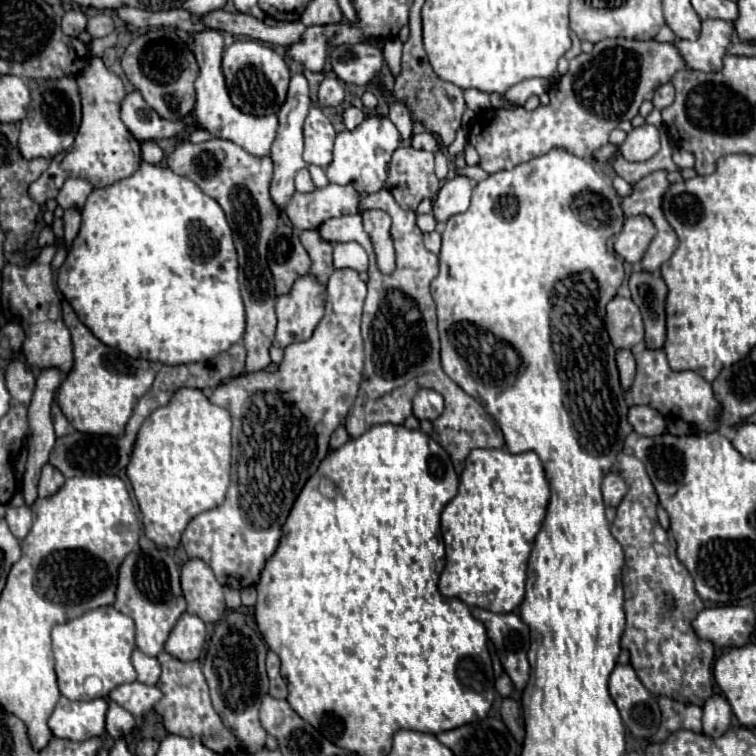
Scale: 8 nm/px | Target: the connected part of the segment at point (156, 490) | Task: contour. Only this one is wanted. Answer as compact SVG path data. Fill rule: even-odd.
M196 388L176 390L176 394L170 398L166 406L156 408L144 420L142 428L138 430L138 438L136 438L126 474L132 482L134 496L142 512L144 534L158 546L176 548L180 544L180 536L186 524L196 514L216 508L224 502L224 496L230 484L230 450L232 450L230 428L232 428L230 414L224 408L210 404L204 392Z

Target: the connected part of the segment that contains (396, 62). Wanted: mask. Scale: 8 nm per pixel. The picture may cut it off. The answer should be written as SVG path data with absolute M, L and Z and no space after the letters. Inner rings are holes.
M398 38L388 40L384 44L384 58L386 58L386 64L390 66L394 76L400 72L400 56L402 56L402 42Z

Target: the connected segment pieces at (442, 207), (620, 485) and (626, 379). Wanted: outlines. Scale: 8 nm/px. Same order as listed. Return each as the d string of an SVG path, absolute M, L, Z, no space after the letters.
M456 176L452 180L446 180L438 196L434 198L432 214L436 222L446 222L450 216L466 212L470 206L470 194L472 194L472 186L468 178Z
M610 472L610 474L604 478L604 482L602 482L604 504L606 504L606 506L618 506L618 504L620 504L620 500L624 498L626 490L628 490L628 488L626 488L624 480L622 480L618 474Z
M618 350L616 352L616 362L618 362L618 370L620 370L620 382L622 388L628 390L634 382L634 374L636 374L636 362L630 350Z

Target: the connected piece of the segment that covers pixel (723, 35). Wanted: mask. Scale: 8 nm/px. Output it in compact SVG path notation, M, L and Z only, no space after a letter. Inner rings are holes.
M704 20L702 32L696 40L678 40L674 46L690 70L718 72L722 70L722 56L730 46L734 24L728 20Z

